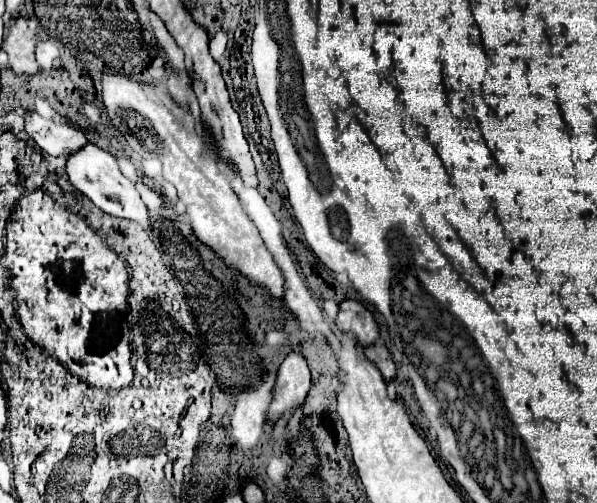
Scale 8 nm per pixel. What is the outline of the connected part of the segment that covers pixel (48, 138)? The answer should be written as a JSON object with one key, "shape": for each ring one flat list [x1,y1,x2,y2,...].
{"shape":[[31,109,25,113,25,131,49,155,69,155,87,141,87,137,73,123,45,119]]}

